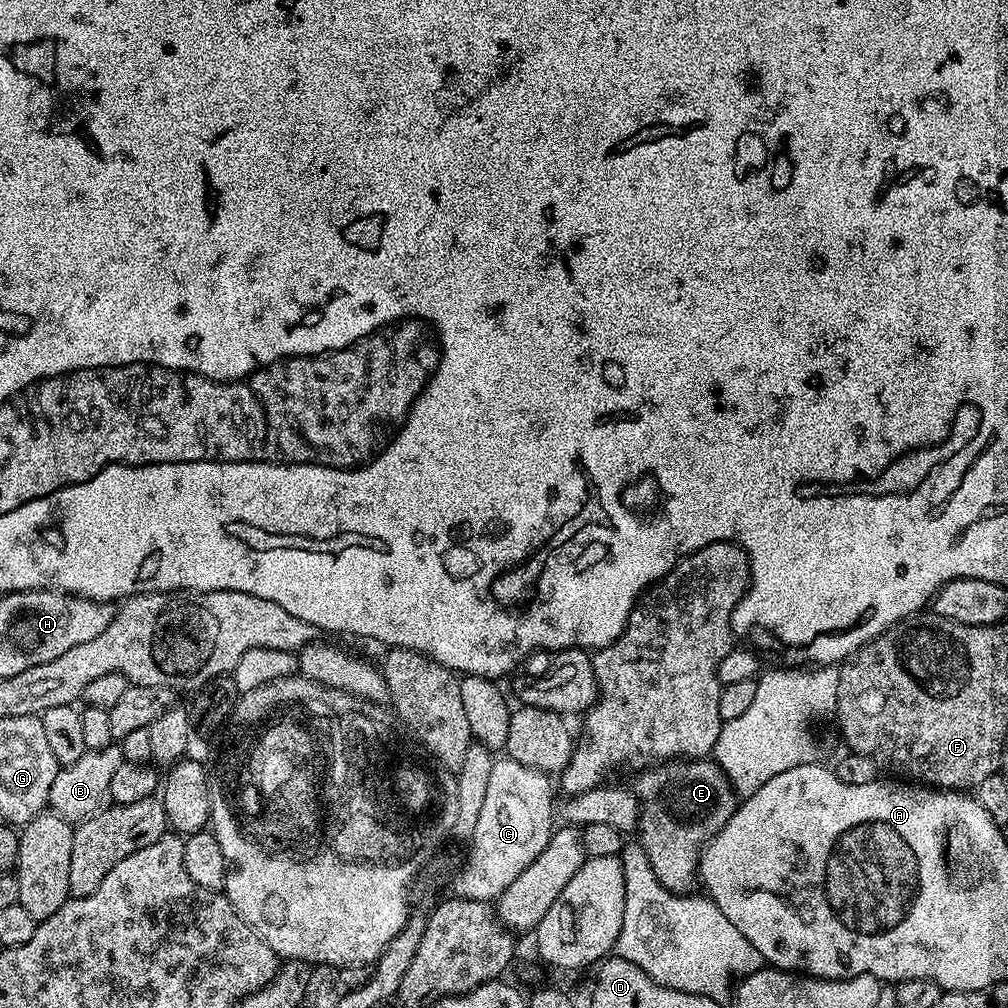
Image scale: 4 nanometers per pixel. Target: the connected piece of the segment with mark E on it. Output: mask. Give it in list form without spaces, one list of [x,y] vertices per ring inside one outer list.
[[[673,758],[667,762],[649,767],[634,784],[636,799],[640,801],[640,823],[638,825],[638,843],[646,850],[658,882],[671,892],[688,894],[697,887],[700,871],[700,855],[705,846],[726,826],[726,822],[736,812],[738,793],[732,787],[732,781],[724,775],[720,765],[712,758]]]

